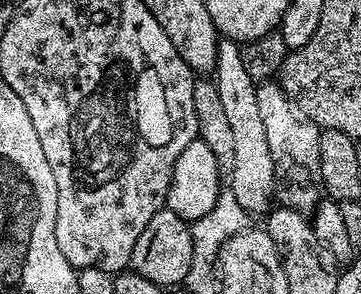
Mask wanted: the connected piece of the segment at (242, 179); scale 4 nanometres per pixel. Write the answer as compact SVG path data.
M221 39L217 42L217 58L212 71L212 80L217 82L219 99L223 99L223 112L227 114L227 124L231 126L231 136L235 146L235 159L227 189L250 215L268 214L275 201L277 176L275 165L271 163L271 150L267 148L267 135L263 132L263 119L259 116L259 107L255 104L258 82L247 75L243 67L242 46L238 42Z

